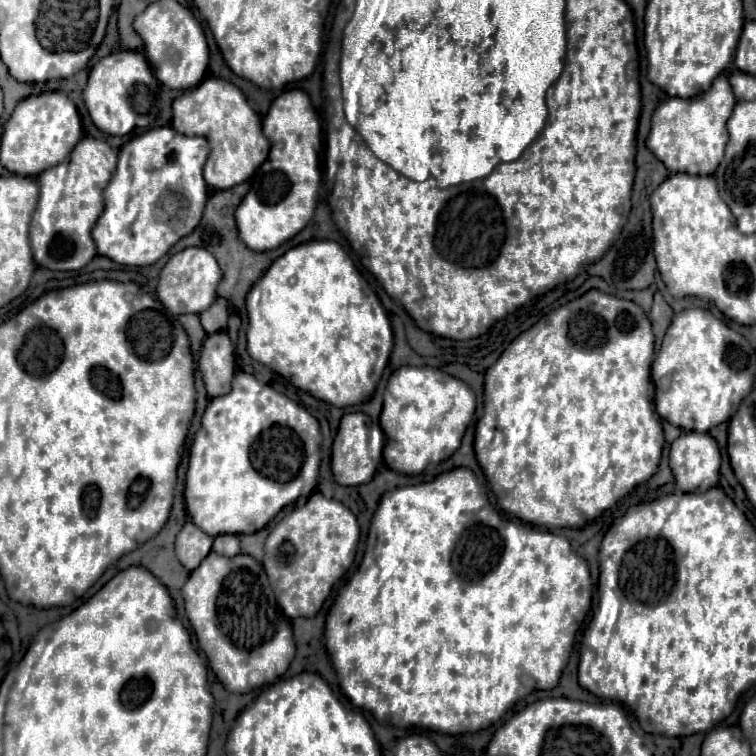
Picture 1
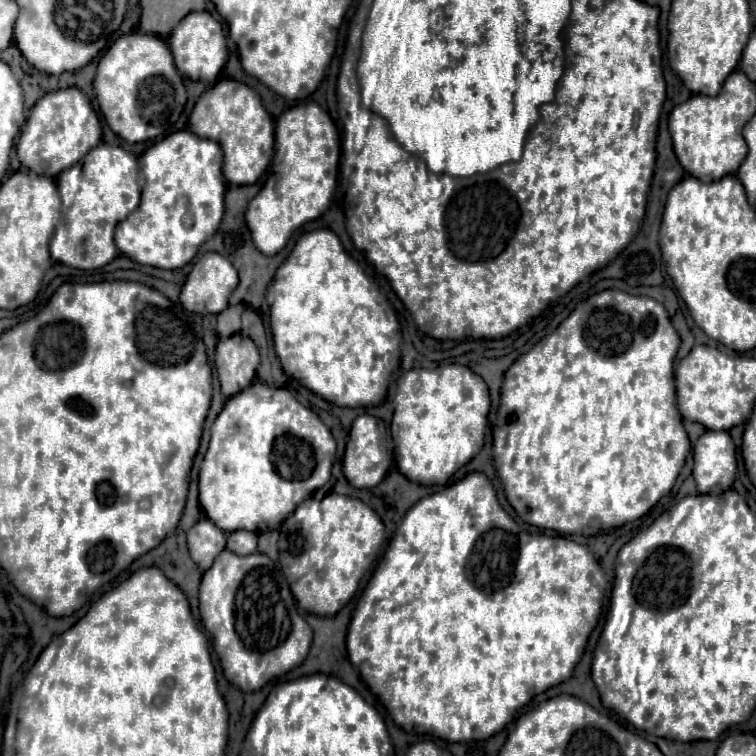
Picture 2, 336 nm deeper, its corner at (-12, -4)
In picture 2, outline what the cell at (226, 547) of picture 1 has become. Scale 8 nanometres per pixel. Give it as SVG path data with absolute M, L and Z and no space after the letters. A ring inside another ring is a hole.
M248 530L230 532L226 548L232 550L232 552L236 552L236 554L240 554L240 556L246 556L246 554L256 552L256 540L258 540L256 532L248 532Z

